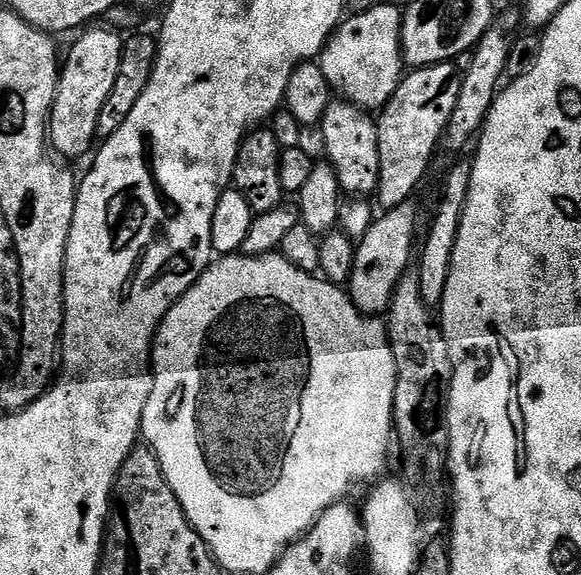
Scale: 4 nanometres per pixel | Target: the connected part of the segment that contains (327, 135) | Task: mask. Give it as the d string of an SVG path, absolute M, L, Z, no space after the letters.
M344 99L330 100L319 126L328 164L335 167L342 194L369 199L379 183L379 139L376 120L366 110Z

